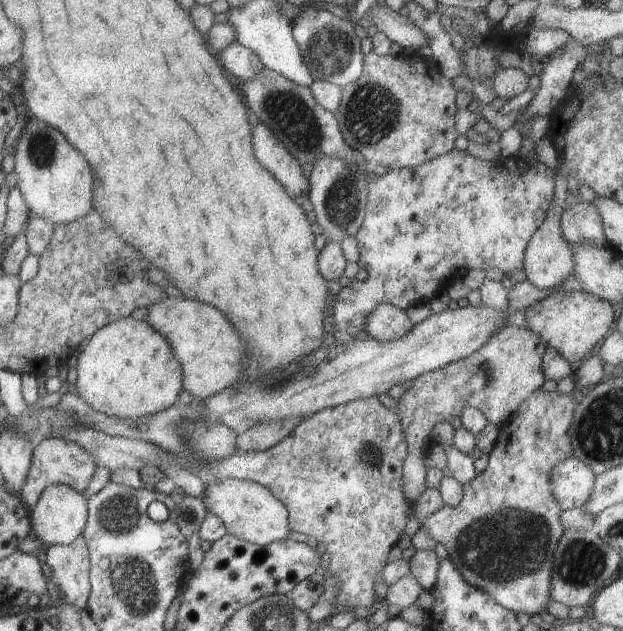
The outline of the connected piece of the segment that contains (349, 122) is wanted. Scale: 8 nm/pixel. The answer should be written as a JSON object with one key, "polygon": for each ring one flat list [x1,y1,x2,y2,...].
{"polygon":[[372,51,364,56,362,76,342,88,342,102,335,117,345,142,370,165,382,165,388,170,411,169,454,150,454,142,459,136,455,125,459,96,455,84,441,73,433,58,422,57,418,52,394,57,380,56]]}

